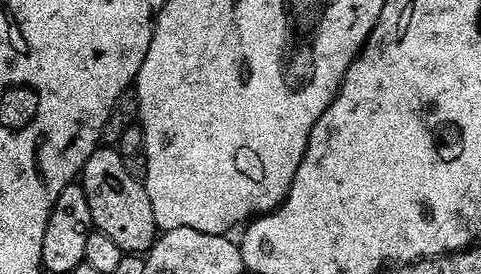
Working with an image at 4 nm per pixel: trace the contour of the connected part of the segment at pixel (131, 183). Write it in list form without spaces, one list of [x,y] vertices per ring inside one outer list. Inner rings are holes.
[[[99,147],[88,155],[88,163],[84,163],[80,174],[80,184],[84,195],[88,199],[88,211],[92,211],[92,226],[94,229],[104,231],[104,235],[110,236],[116,247],[120,247],[126,255],[145,255],[154,246],[160,236],[160,230],[156,223],[156,215],[152,215],[152,202],[148,199],[148,191],[145,184],[139,178],[128,175],[128,167],[120,160],[117,148]]]

